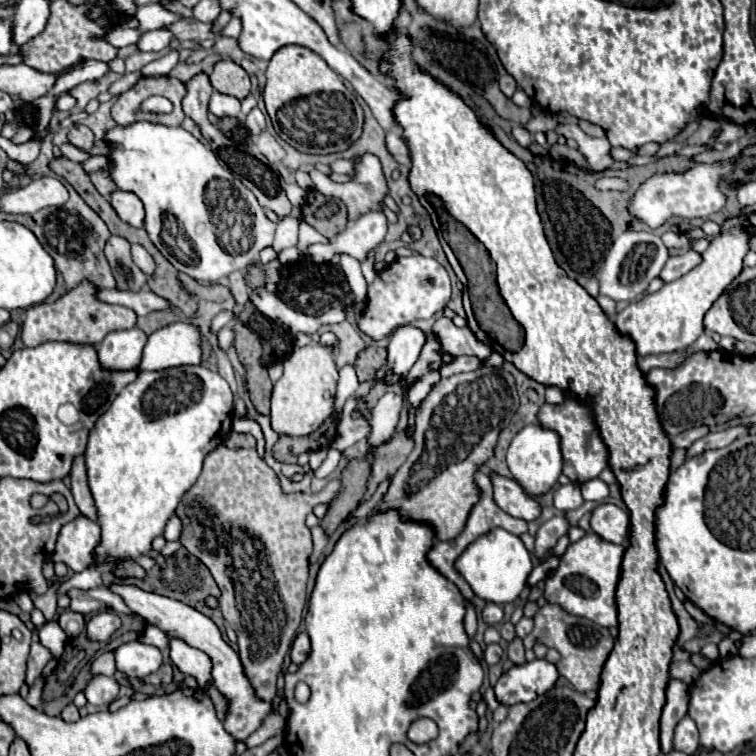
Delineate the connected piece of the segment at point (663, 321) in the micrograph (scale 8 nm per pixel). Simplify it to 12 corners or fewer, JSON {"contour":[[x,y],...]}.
{"contour":[[748,214],[726,218],[702,262],[616,314],[638,356],[676,352],[744,268]]}

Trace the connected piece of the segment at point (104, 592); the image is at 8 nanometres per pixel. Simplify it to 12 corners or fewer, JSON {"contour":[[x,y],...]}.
{"contour":[[106,586],[70,592],[70,610],[134,616]]}

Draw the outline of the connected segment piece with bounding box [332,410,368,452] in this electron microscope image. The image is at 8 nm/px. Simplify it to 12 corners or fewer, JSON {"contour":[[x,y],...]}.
{"contour":[[346,410],[332,448],[344,452],[368,436],[368,420]]}

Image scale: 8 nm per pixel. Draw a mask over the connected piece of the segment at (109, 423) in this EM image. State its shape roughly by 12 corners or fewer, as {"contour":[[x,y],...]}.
{"contour":[[140,372],[84,454],[96,560],[150,552],[228,438],[228,382]]}

